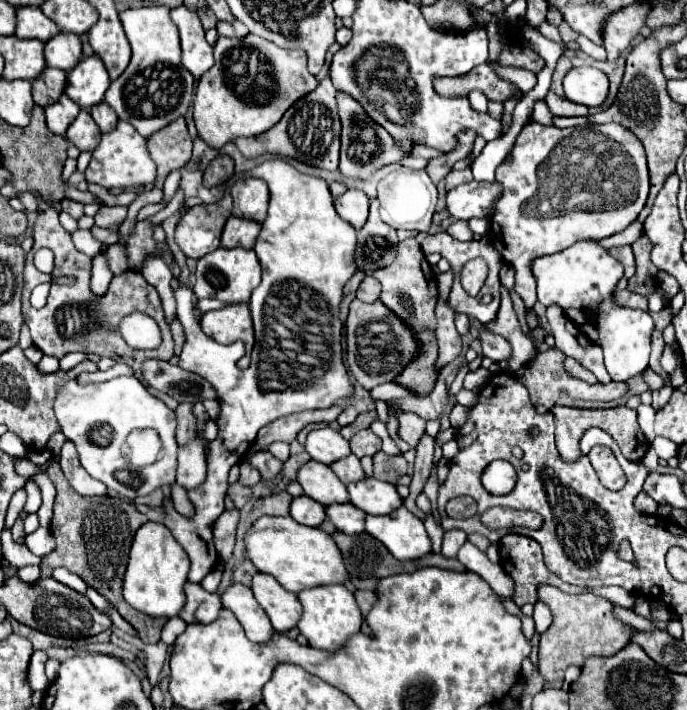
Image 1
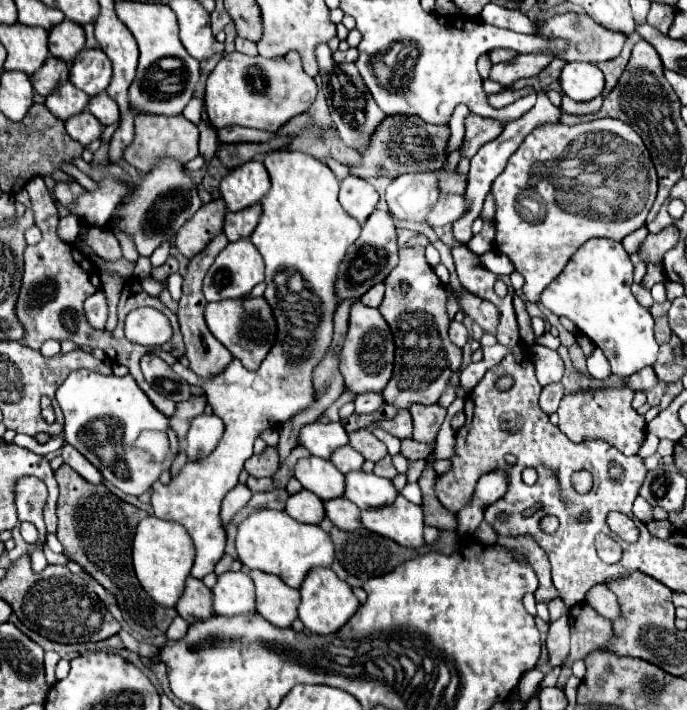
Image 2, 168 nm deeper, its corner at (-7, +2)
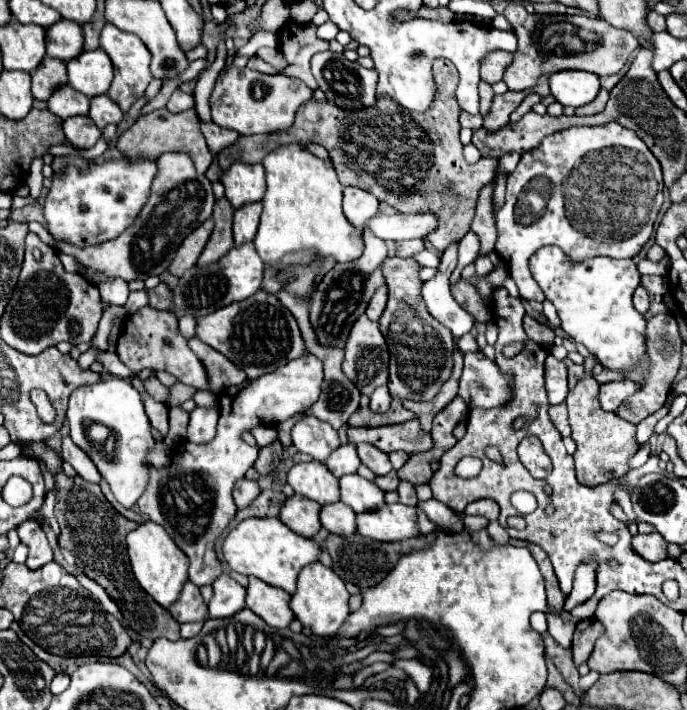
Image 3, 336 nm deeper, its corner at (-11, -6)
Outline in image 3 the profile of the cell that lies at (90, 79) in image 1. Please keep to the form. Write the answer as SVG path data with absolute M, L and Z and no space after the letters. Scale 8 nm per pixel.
M101 48L93 52L81 52L67 64L67 76L69 86L89 98L105 94L113 76L111 60L107 60L107 54Z

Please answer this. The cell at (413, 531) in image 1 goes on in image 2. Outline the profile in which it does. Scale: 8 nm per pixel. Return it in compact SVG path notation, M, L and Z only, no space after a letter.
M397 496L395 504L377 508L377 510L363 510L361 522L371 532L387 536L405 548L423 548L423 512L421 506Z

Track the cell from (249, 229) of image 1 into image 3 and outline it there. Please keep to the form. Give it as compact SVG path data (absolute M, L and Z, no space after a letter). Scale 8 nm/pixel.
M261 202L245 204L243 208L235 210L233 236L235 236L237 246L253 240L253 236L257 234L257 228L259 228L259 218L261 218Z

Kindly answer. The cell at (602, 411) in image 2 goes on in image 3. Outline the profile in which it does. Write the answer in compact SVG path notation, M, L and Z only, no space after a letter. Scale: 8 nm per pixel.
M585 372L577 386L569 390L567 396L567 406L569 406L569 424L573 430L573 440L577 442L577 452L575 452L575 470L577 470L577 480L587 486L601 484L601 480L609 478L621 478L625 476L627 460L637 452L635 444L635 424L621 420L613 412L603 412L599 408L599 382L591 376L591 372Z

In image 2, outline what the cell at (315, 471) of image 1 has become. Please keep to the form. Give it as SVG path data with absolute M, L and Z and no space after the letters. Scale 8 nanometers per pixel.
M309 456L297 462L295 478L303 484L305 490L311 490L321 500L341 498L345 492L345 476L331 464L317 456Z

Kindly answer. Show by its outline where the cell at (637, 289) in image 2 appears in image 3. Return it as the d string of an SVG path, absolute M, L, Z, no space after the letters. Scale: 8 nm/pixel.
M639 286L635 290L635 294L633 294L633 306L635 306L635 310L639 314L645 314L649 310L649 294L647 294L647 290L643 286Z

